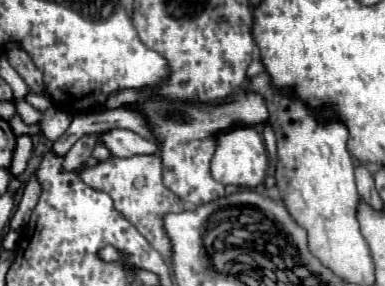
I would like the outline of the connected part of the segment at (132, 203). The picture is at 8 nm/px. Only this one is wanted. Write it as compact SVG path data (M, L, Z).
M159 154L133 156L133 158L115 158L115 156L111 156L103 162L97 162L95 166L85 166L79 176L87 186L109 194L113 198L113 204L115 204L117 212L125 220L129 220L143 234L143 238L159 254L165 256L165 260L169 260L171 246L169 246L169 240L165 236L161 218L167 212L183 212L183 202L179 200L179 196L175 196L171 190L167 190L163 186L163 162L161 162Z

